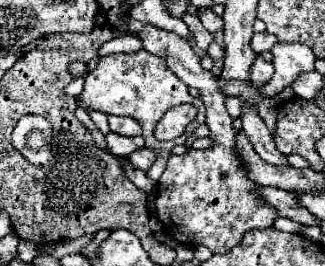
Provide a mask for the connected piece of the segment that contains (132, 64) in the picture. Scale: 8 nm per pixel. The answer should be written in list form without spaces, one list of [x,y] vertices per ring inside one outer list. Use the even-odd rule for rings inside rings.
[[[139,49],[135,53],[117,53],[117,55],[107,55],[97,63],[97,69],[93,69],[83,83],[83,93],[77,97],[77,105],[81,109],[93,109],[101,111],[107,115],[119,115],[119,117],[133,117],[141,123],[143,127],[143,139],[145,147],[151,147],[157,151],[157,159],[153,167],[147,171],[147,177],[153,181],[159,181],[159,177],[165,171],[167,159],[171,155],[171,149],[175,145],[181,145],[187,141],[187,137],[197,129],[197,125],[205,123],[205,107],[199,99],[191,97],[187,93],[187,85],[167,67],[163,57],[151,55],[145,49]],[[181,103],[191,103],[197,107],[197,117],[185,127],[183,135],[177,137],[175,141],[157,141],[153,137],[153,129],[159,123],[159,119],[165,115],[167,109],[181,105]]]

